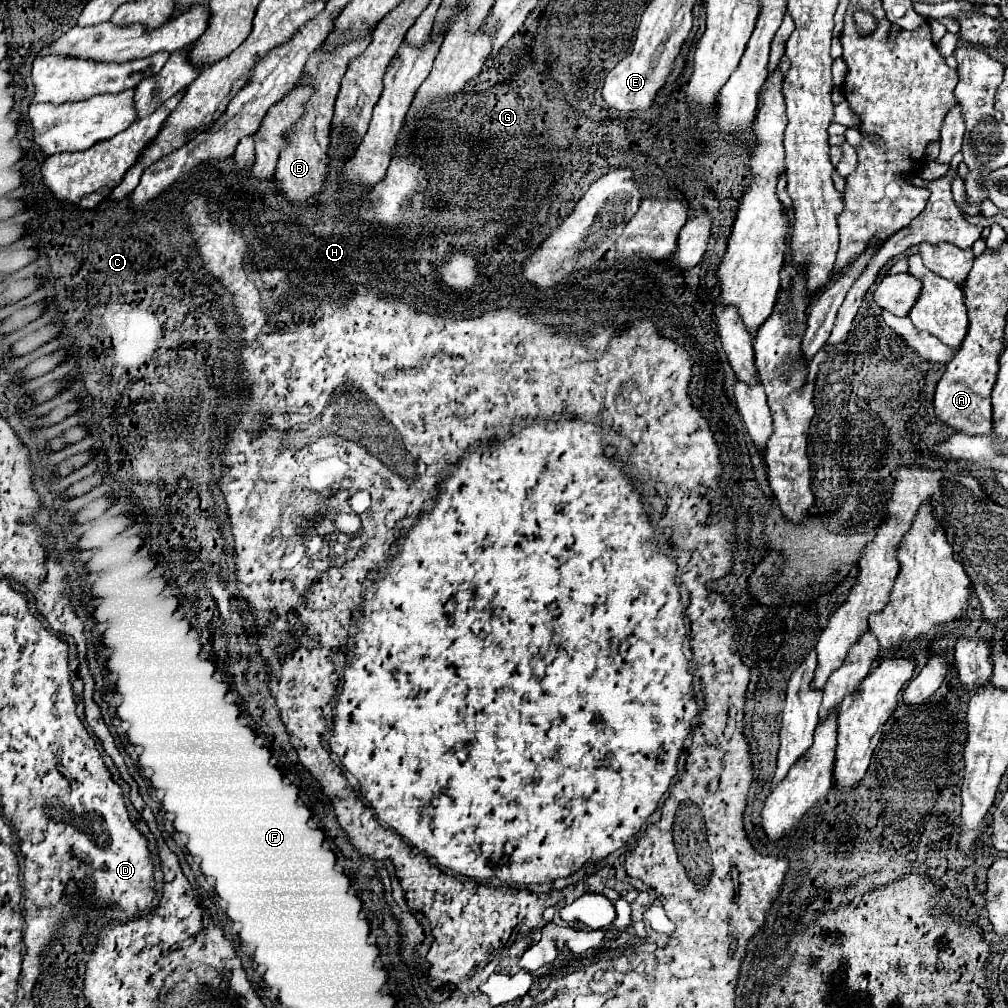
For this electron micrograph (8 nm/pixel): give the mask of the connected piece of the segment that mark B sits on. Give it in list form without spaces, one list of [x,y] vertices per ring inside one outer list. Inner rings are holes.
[[[366,34],[364,38],[356,38],[348,44],[334,46],[332,50],[328,50],[328,48],[324,48],[324,44],[320,44],[312,52],[312,58],[308,58],[302,76],[306,74],[312,80],[314,94],[306,102],[302,118],[290,130],[284,132],[286,146],[282,148],[278,164],[276,164],[276,182],[290,200],[306,202],[310,196],[320,192],[320,188],[326,180],[326,170],[328,170],[328,156],[326,156],[328,134],[330,134],[330,120],[334,114],[334,100],[336,100],[338,88],[340,88],[340,78],[344,76],[348,62],[352,58],[356,58],[358,54],[362,54],[368,48],[370,40],[372,40],[372,34]]]

